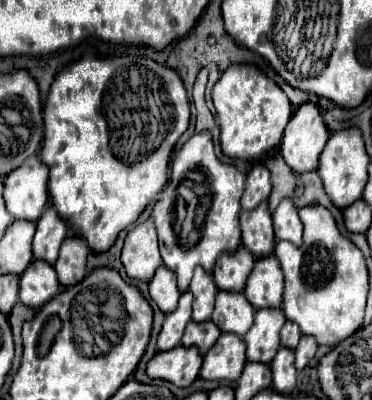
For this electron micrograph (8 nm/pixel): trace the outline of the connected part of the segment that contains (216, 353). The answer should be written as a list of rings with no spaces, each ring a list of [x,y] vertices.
[[[222,334],[214,348],[204,356],[200,370],[202,380],[230,380],[236,382],[244,370],[244,344],[234,334]]]

